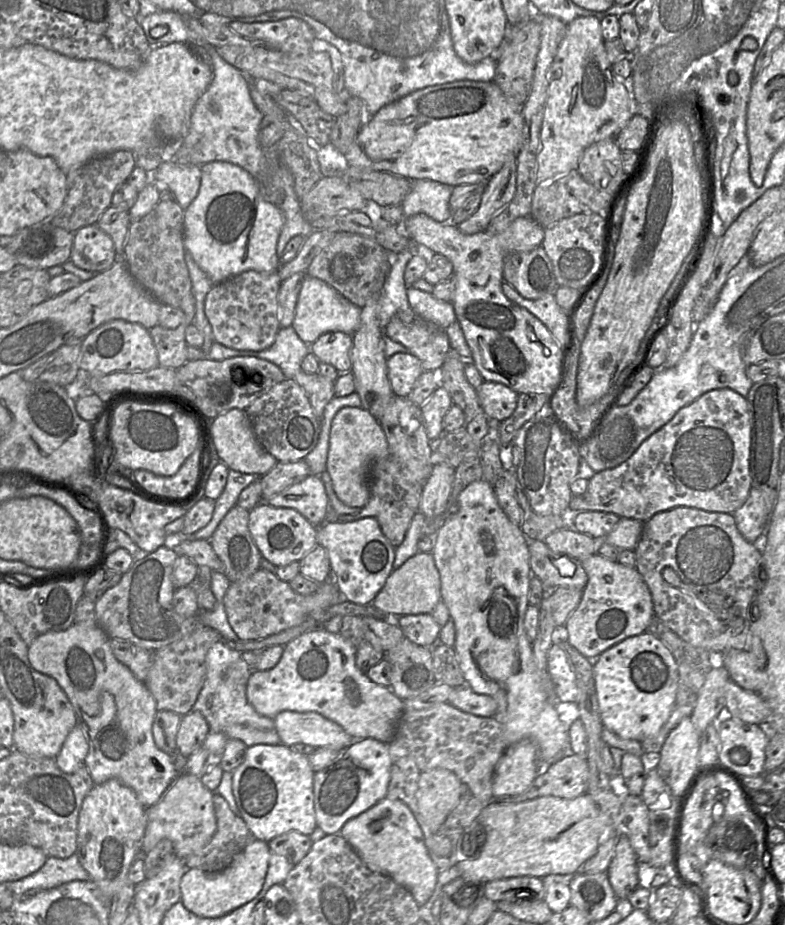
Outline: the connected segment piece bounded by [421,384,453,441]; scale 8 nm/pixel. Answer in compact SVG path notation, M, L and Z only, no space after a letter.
M439 384L431 397L421 406L426 434L430 441L437 439L444 432L443 419L452 405L449 393Z

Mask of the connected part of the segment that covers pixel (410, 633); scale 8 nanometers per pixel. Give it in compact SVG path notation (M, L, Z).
M431 613L399 616L397 625L410 641L431 649L434 642L439 639L442 628Z

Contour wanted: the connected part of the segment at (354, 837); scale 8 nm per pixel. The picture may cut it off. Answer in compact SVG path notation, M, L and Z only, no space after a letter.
M386 797L346 822L339 834L370 870L389 876L406 888L418 906L431 897L437 883L438 869L428 853L423 832L405 803Z

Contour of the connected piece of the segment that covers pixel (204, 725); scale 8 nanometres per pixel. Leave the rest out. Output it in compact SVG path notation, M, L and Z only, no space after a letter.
M191 710L181 717L176 734L176 751L184 757L190 757L207 737L209 725L204 716L197 710Z

